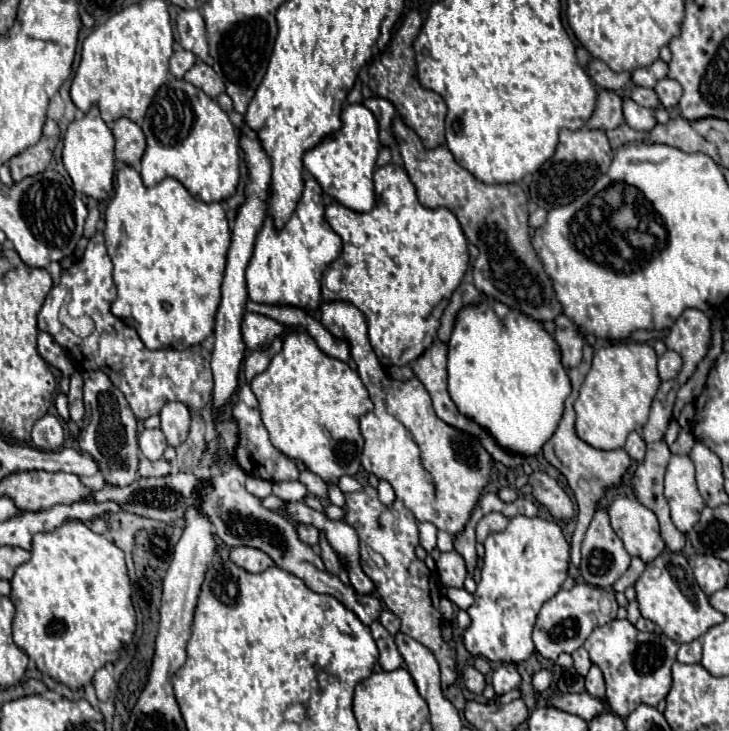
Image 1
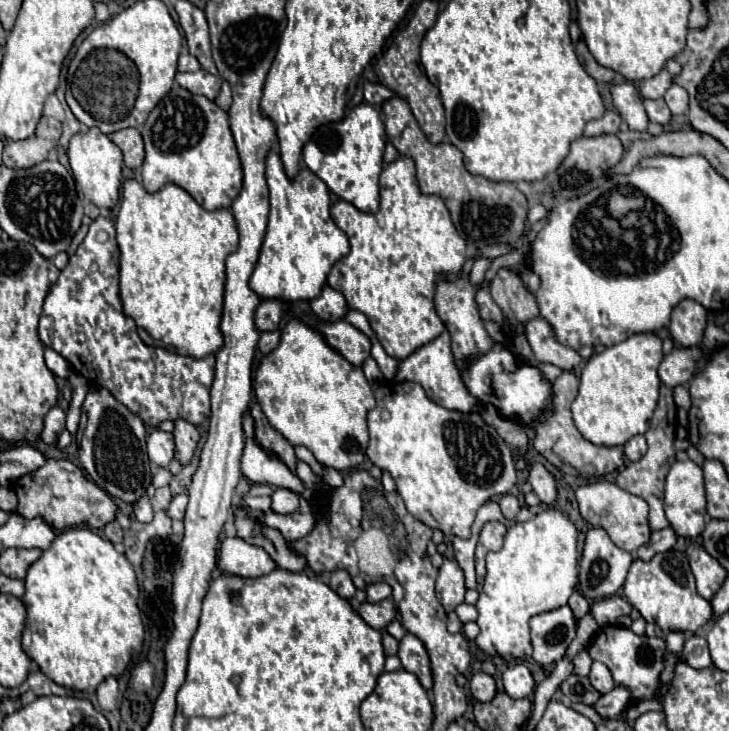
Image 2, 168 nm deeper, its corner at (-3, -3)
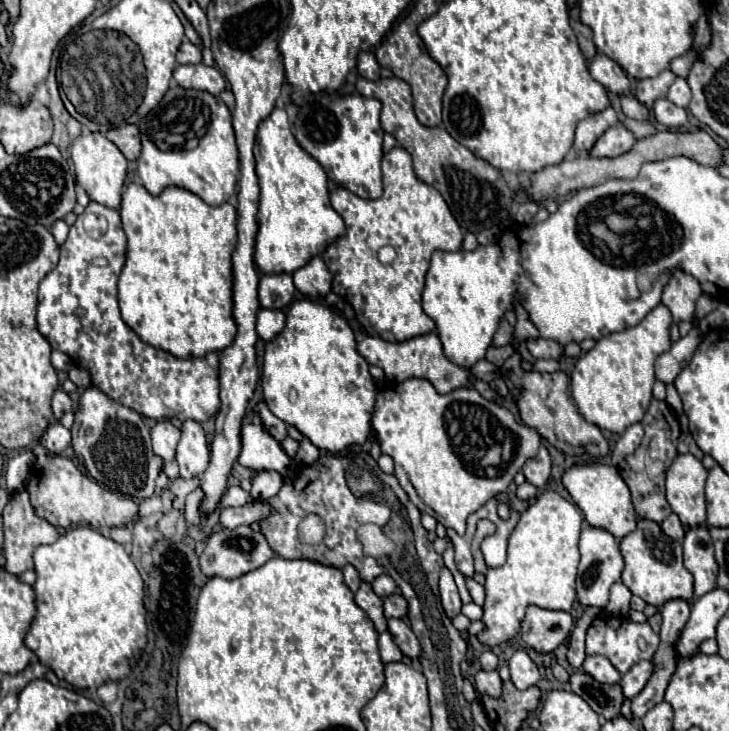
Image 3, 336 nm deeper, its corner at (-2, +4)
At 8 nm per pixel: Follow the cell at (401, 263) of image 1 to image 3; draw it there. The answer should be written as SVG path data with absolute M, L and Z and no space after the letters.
M403 147L383 155L383 179L385 191L379 199L359 199L345 187L331 191L331 205L345 221L345 235L329 243L321 257L333 275L331 291L353 305L361 327L395 343L435 329L421 309L429 259L437 249L461 249L463 233L441 193L415 177L411 155Z

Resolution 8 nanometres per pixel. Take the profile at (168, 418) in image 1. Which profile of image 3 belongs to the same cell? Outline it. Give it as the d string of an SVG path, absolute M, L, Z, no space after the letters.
M185 421L181 427L181 441L177 445L179 477L201 477L209 465L209 447L205 433L197 421Z

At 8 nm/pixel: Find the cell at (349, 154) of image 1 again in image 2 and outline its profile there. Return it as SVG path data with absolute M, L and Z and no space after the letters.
M358 104L342 122L320 126L304 146L302 160L318 178L326 182L332 194L362 212L374 214L378 210L378 178L382 172L384 146L386 134L378 110L370 104Z

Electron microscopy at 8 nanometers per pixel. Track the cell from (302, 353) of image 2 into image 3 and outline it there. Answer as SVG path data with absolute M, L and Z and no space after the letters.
M301 299L293 303L293 307L287 311L283 331L265 345L261 381L263 381L263 399L271 409L271 413L275 413L287 425L297 427L321 451L339 453L349 445L361 445L369 439L371 415L375 409L375 395L377 395L373 377L369 375L369 365L357 353L355 333L349 327L347 319L343 319L327 305L321 305L321 301Z

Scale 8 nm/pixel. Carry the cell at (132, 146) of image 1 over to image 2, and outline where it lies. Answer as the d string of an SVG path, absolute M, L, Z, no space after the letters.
M124 128L112 134L112 142L122 150L128 168L140 168L144 162L144 142L136 128Z

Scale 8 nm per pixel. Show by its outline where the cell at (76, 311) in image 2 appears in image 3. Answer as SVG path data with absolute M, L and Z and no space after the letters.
M91 201L91 203L85 207L85 213L99 213L99 215L103 215L103 217L109 221L109 229L107 229L107 233L105 233L103 237L99 237L99 239L87 237L87 233L85 233L85 229L83 229L83 215L79 215L77 221L75 221L75 225L69 229L67 241L61 245L61 259L59 259L57 267L55 267L53 271L49 271L47 277L45 277L45 279L41 281L41 285L39 285L37 325L39 325L41 335L49 339L49 343L53 345L53 349L57 349L57 351L69 355L73 363L85 367L85 369L91 373L91 377L93 377L93 387L101 389L101 391L103 391L107 397L111 397L113 401L117 401L117 403L121 403L121 405L125 405L125 407L135 409L135 411L141 413L143 417L151 417L151 419L157 419L157 421L159 421L159 419L177 417L179 421L193 419L193 421L199 421L199 423L211 419L211 417L219 411L219 407L221 407L221 399L219 399L219 353L207 353L205 357L199 357L199 359L177 359L175 355L171 355L171 353L167 353L167 351L161 351L161 349L155 349L155 347L151 347L151 345L147 345L147 343L143 343L143 341L139 339L139 335L121 319L121 311L119 311L119 303L117 303L117 281L119 281L121 269L123 269L123 265L125 265L125 247L127 247L125 233L123 233L123 227L121 227L119 211L109 209L109 207L105 207L105 205L99 205L99 203Z

